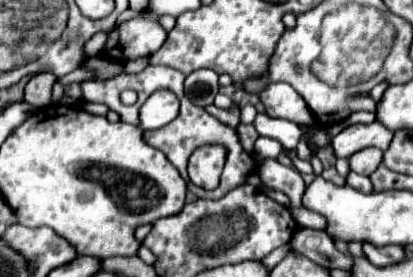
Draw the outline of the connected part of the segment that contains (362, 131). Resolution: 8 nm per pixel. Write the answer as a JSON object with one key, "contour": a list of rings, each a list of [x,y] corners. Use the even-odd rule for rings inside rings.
{"contour":[[[373,121],[369,125],[351,125],[345,127],[337,137],[333,137],[331,147],[337,159],[347,159],[353,153],[367,149],[367,147],[379,147],[385,151],[393,139],[393,133],[385,129],[381,123]]]}

